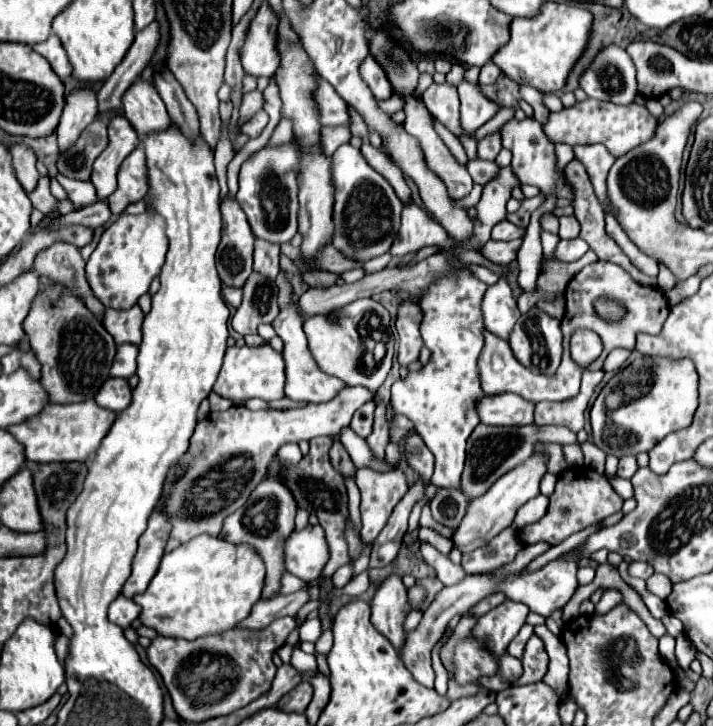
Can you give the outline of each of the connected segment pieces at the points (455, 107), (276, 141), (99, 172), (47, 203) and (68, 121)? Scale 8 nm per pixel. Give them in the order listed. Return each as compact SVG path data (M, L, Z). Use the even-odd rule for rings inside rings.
M432 83L430 89L426 91L426 101L428 101L428 109L430 113L446 125L446 129L450 129L454 135L466 135L458 123L460 119L460 99L458 99L458 91L456 87L442 83L436 85Z
M282 119L282 121L278 123L278 127L274 129L274 133L272 133L268 145L270 145L270 147L282 147L282 145L290 143L290 139L292 139L290 121L288 121L288 119Z
M118 115L118 119L112 119L108 123L108 135L110 135L110 143L96 159L90 177L92 185L96 187L98 199L106 199L110 193L116 191L118 167L140 143L136 131L130 127L124 115Z
M42 175L42 177L38 179L36 189L30 191L28 197L30 197L32 205L34 205L38 211L42 211L42 213L46 213L46 211L54 211L56 197L50 193L50 177L48 177L48 175Z
M88 87L74 89L74 93L66 101L64 113L56 127L60 153L70 149L76 143L76 139L80 137L80 133L86 129L86 125L90 125L96 119L94 111L98 111L96 93Z

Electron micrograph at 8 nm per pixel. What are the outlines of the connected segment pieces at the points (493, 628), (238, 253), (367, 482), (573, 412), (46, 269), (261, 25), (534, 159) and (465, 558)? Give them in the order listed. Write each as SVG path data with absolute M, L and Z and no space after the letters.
M506 599L502 605L498 605L496 609L492 609L490 613L486 613L478 619L472 635L486 637L490 651L494 655L502 655L502 653L506 653L508 643L526 623L528 613L530 613L530 609L526 605Z
M226 199L222 211L222 241L216 253L216 267L220 281L228 287L242 287L252 273L254 235L246 223L246 215L236 199Z
M358 469L356 485L362 493L362 541L368 545L378 537L392 509L406 495L408 485L400 469L390 473Z
M584 373L580 393L566 401L542 401L536 405L536 423L546 425L564 425L568 429L582 429L584 427L584 411L588 407L588 401L596 389L596 385L602 381L604 373Z
M56 243L38 255L38 263L34 263L34 271L50 281L58 281L84 301L84 305L94 313L98 321L102 321L106 307L92 295L92 289L84 277L84 259L76 247L70 243Z
M262 3L248 25L246 41L240 49L240 61L248 75L254 77L274 75L278 67L278 51L274 49L276 39L274 31L276 31L274 13L270 11L268 3Z
M510 119L500 129L502 145L512 153L512 171L520 179L522 185L536 185L542 189L544 195L556 191L558 197L574 199L574 193L570 187L566 187L566 179L562 173L556 171L556 155L554 155L554 143L546 137L542 125L536 119Z
M514 529L500 531L486 545L462 555L462 569L466 573L490 573L506 563L510 563L520 551L520 541Z

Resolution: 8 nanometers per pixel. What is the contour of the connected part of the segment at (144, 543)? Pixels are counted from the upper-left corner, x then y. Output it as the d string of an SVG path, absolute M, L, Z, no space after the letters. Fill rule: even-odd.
M156 509L154 515L150 517L148 529L142 533L142 539L138 543L138 553L134 555L134 563L132 563L132 575L124 583L124 591L122 591L124 597L132 599L134 595L142 593L148 587L152 575L158 571L168 535L170 535L170 523L168 519L164 519L162 511Z

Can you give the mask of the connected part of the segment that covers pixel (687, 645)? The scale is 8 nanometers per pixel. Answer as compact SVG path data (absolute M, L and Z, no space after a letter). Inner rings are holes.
M678 635L676 637L676 659L678 659L678 665L682 669L688 669L688 665L694 661L696 657L696 651L694 651L694 645L690 643L690 639L686 639L686 635Z

